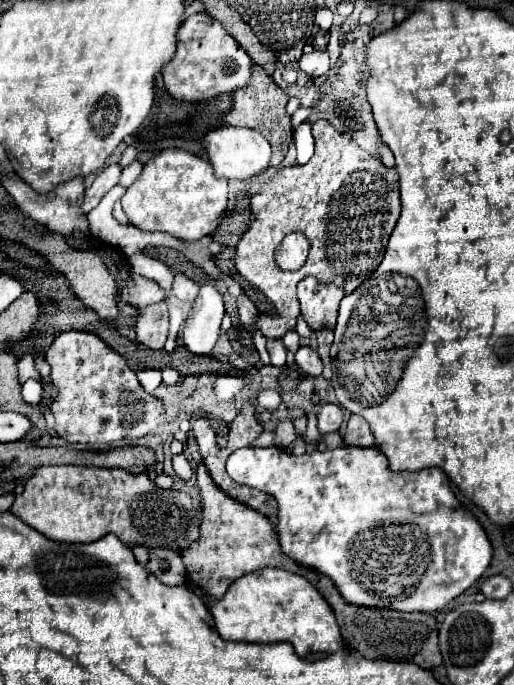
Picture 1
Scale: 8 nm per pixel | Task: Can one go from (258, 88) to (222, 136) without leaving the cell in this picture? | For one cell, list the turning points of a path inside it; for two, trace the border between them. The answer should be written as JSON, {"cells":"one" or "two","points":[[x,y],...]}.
{"cells":"two","points":[[223,124],[251,128],[262,134],[271,146],[270,166]]}

